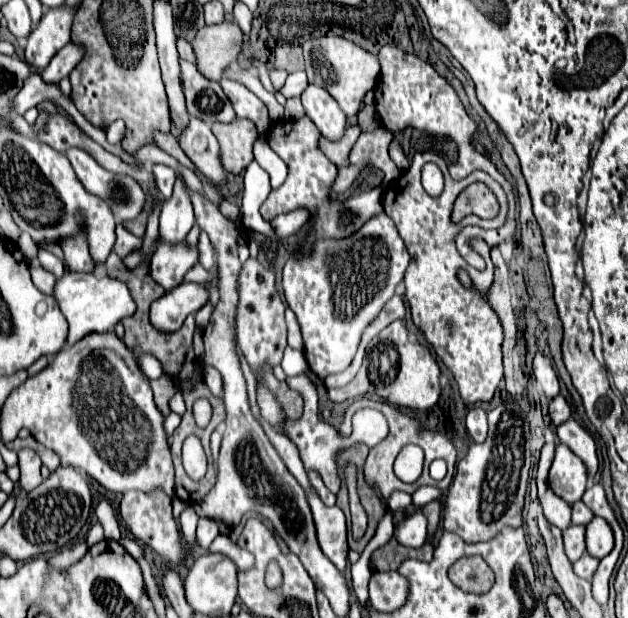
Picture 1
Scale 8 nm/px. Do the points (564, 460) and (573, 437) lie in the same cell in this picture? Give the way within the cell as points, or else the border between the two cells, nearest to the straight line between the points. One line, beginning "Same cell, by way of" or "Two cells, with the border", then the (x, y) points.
Two cells, with the border (558, 442), (564, 443), (577, 457), (581, 458), (581, 461), (584, 461), (585, 469), (588, 469), (591, 481)

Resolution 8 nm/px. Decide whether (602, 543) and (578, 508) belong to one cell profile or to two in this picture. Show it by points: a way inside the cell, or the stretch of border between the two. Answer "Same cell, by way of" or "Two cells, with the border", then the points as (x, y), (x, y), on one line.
Two cells, with the border (586, 526), (595, 517)

